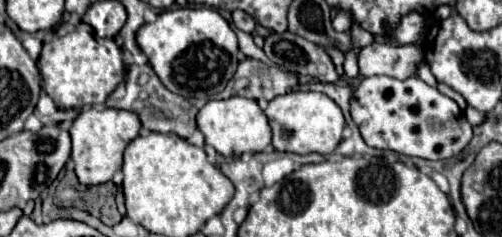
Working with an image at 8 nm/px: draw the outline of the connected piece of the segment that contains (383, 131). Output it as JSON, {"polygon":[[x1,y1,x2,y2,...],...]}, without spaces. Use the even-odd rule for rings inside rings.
{"polygon":[[389,76,363,78,351,98,351,116,363,140,381,150,393,150,425,160,445,160,459,154,471,140,473,130,461,108,419,78,397,80]]}

